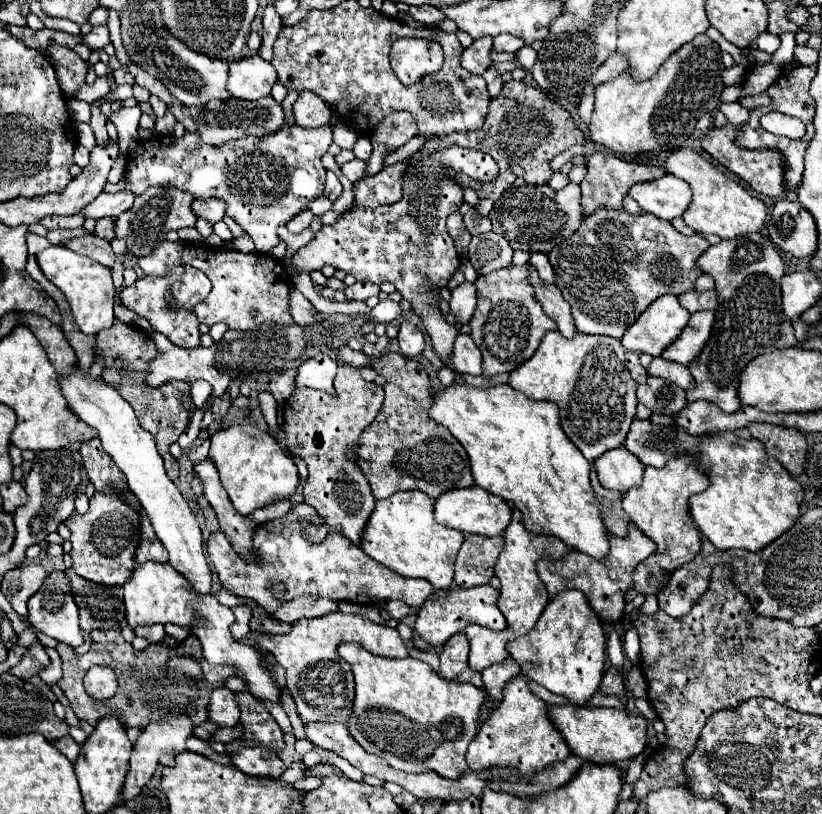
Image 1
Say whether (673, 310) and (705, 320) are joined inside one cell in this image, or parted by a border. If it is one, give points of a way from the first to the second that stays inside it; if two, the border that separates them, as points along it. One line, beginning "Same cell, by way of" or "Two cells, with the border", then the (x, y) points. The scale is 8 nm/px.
Two cells, with the border (662, 355), (679, 339), (680, 334), (687, 329), (691, 313)

